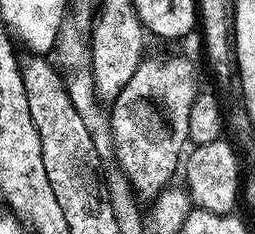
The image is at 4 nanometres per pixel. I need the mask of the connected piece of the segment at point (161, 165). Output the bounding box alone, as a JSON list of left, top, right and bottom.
[109,54,198,201]

